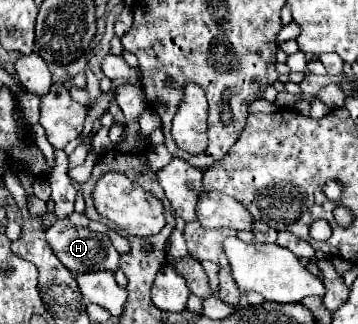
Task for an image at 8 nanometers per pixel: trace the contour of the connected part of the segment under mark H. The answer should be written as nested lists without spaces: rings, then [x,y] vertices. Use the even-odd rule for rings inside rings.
[[[58,220],[54,226],[50,226],[46,230],[46,240],[48,240],[52,252],[56,254],[56,258],[72,274],[84,274],[88,270],[110,270],[110,272],[118,270],[118,258],[120,258],[120,254],[116,252],[116,248],[112,246],[112,242],[110,242],[110,238],[106,234],[92,232],[90,228],[74,226],[74,224],[66,222],[66,220]]]

